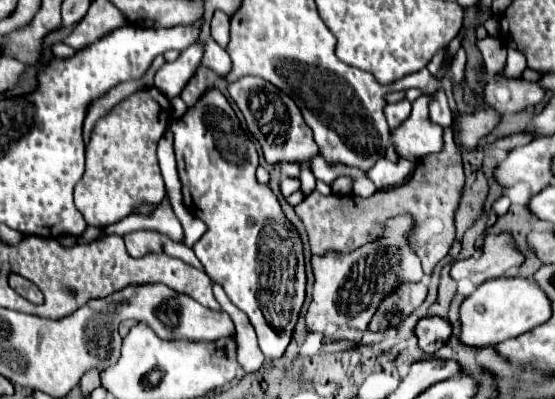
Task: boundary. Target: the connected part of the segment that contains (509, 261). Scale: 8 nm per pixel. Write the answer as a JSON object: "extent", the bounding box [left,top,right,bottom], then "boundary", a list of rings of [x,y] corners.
{"extent":[451,235,523,285],"boundary":[[[487,235],[483,253],[455,261],[451,277],[455,281],[469,279],[473,285],[481,285],[489,279],[497,279],[511,267],[519,267],[519,263],[523,263],[523,255],[517,253],[511,235]]]}

